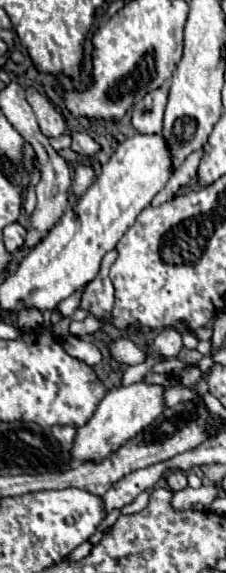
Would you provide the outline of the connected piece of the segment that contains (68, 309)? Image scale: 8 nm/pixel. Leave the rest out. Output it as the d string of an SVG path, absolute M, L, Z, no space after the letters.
M81 291L73 293L69 299L63 299L55 309L61 313L61 317L73 317L77 305L79 305L79 297L81 297Z

